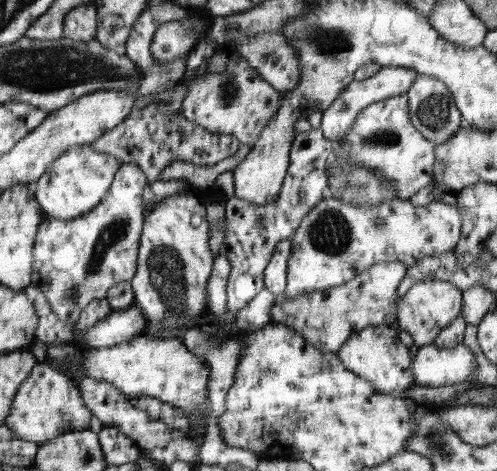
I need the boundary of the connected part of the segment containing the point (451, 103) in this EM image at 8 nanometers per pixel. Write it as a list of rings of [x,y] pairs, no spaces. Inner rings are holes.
[[[417,75],[417,80],[407,92],[409,96],[409,112],[413,125],[419,129],[422,136],[433,144],[440,145],[446,140],[452,139],[462,127],[461,111],[457,107],[456,97],[453,92],[441,80],[430,75]]]

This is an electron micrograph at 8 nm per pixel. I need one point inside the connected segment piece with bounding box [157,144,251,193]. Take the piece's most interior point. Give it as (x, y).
(201, 177)

